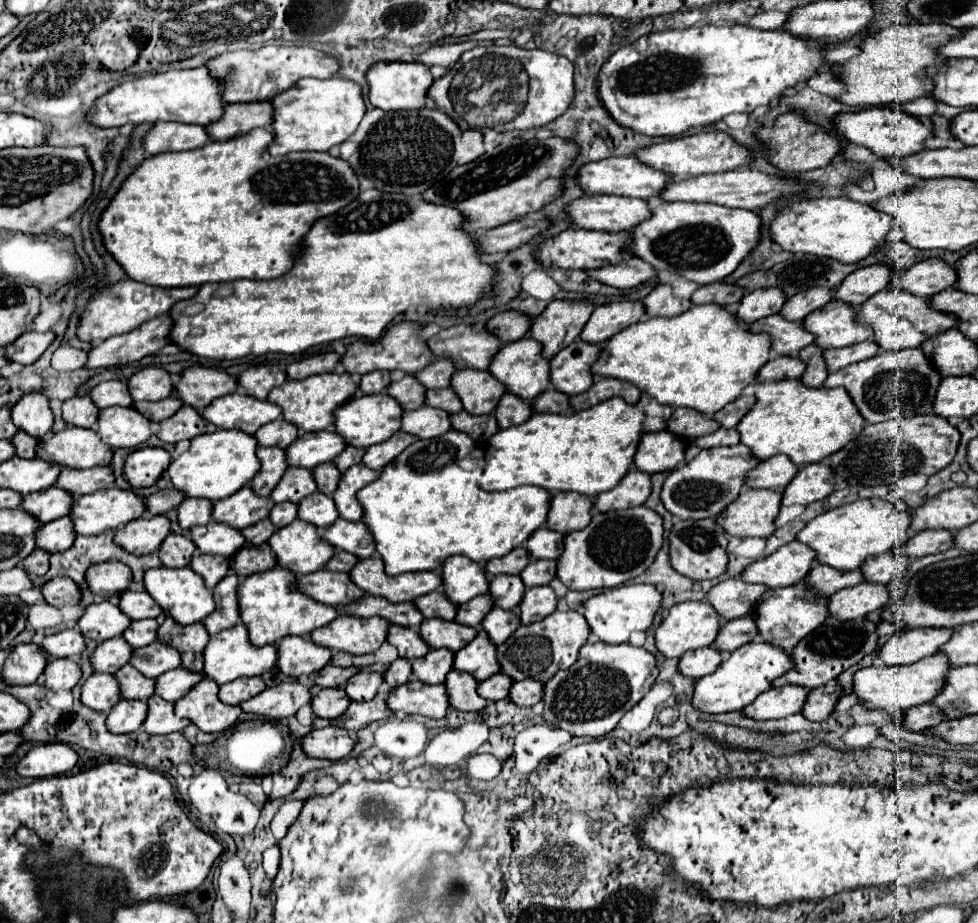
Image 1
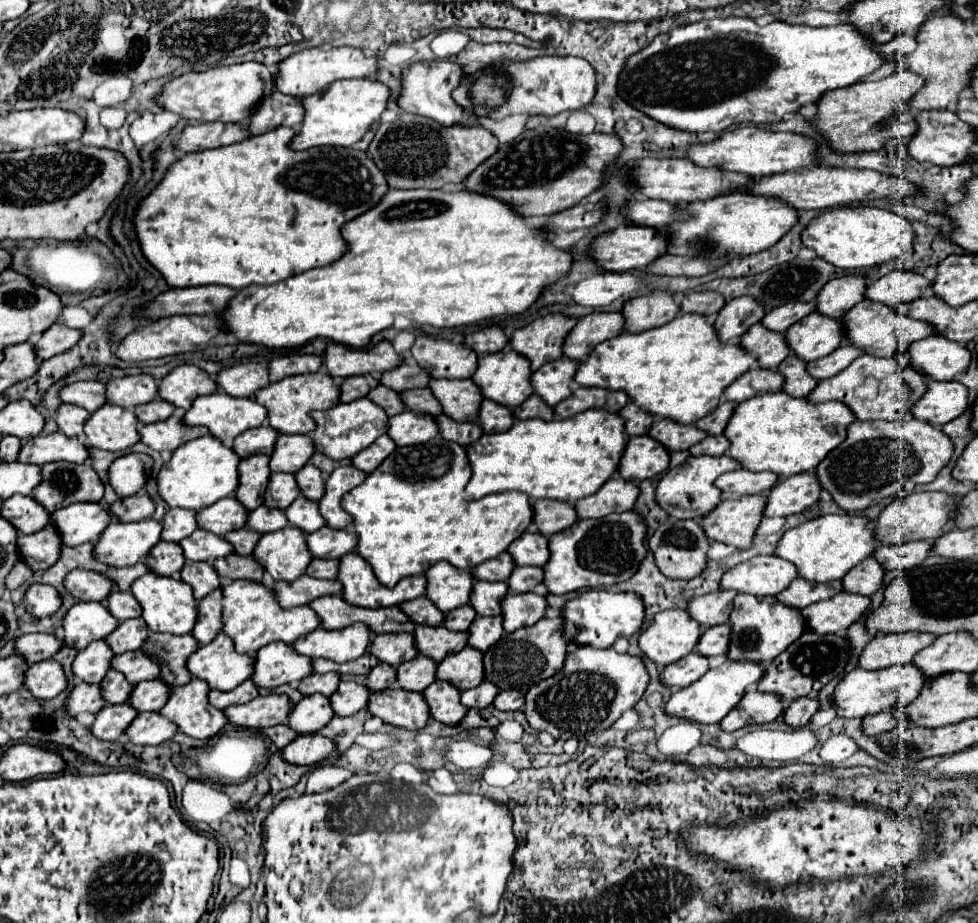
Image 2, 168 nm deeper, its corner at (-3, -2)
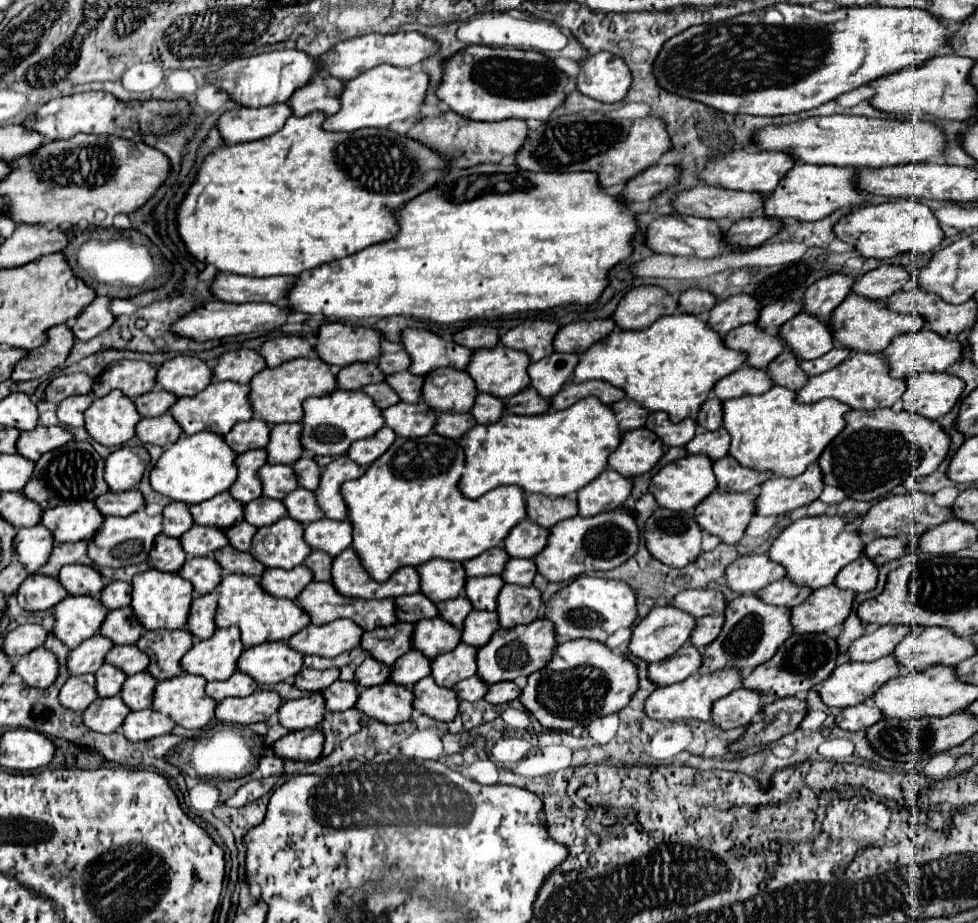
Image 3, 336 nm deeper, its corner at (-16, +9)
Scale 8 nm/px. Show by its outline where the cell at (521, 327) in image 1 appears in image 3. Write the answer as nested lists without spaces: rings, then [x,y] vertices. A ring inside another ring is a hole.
[[[474,324],[468,326],[460,332],[454,334],[454,342],[470,348],[470,350],[478,350],[478,348],[492,348],[500,342],[500,334],[498,328],[494,326],[482,326],[482,324]]]

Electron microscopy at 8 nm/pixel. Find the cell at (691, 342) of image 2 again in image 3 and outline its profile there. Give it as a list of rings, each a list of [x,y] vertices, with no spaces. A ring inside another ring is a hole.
[[[676,312],[658,318],[644,330],[616,328],[608,338],[596,342],[580,356],[574,382],[606,380],[622,388],[640,406],[668,412],[672,422],[680,422],[684,418],[696,418],[714,384],[744,364],[744,352],[728,348],[722,334],[712,332],[706,320]]]

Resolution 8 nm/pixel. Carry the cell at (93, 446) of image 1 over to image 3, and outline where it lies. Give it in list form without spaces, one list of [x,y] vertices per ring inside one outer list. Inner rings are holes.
[[[40,424],[30,432],[22,432],[16,442],[16,448],[18,448],[18,454],[36,462],[44,452],[56,450],[56,448],[68,444],[68,440],[74,440],[74,436],[70,434],[68,428]]]

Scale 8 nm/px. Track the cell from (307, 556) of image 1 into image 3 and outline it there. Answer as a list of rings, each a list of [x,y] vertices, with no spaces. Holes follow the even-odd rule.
[[[290,516],[280,518],[272,526],[258,528],[250,554],[268,568],[292,570],[310,556],[312,548],[304,540],[304,524],[296,524]]]

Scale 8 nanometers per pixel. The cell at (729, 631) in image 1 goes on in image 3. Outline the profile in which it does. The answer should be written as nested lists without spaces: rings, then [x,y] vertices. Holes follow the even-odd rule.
[[[704,616],[700,620],[696,620],[696,628],[690,636],[690,642],[704,650],[708,644],[712,644],[712,640],[716,640],[720,628],[724,626],[724,618],[722,616]]]

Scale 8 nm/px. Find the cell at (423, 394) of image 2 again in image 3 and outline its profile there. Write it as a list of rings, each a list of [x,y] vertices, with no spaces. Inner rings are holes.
[[[398,372],[398,374],[390,374],[386,378],[386,382],[398,392],[398,396],[404,402],[420,402],[420,388],[424,386],[424,378],[420,376],[412,376],[410,372]]]

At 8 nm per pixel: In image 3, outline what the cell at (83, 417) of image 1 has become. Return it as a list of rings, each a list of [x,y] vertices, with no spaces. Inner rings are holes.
[[[68,396],[66,400],[60,402],[58,406],[58,420],[68,426],[68,428],[78,428],[84,426],[84,412],[92,404],[94,396]]]

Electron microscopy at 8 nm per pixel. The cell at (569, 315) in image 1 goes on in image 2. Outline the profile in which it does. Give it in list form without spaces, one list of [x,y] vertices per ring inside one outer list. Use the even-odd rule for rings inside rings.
[[[561,313],[547,315],[541,319],[535,319],[527,327],[515,329],[509,339],[509,345],[515,353],[529,359],[531,371],[537,371],[545,363],[555,361],[563,355],[561,343],[575,323],[577,319],[569,319]]]

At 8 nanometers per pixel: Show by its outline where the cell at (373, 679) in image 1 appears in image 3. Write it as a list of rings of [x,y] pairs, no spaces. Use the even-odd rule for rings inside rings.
[[[336,680],[332,686],[322,690],[322,694],[326,698],[326,708],[334,710],[334,712],[354,708],[356,706],[356,696],[360,696],[358,684],[342,682],[342,680]]]

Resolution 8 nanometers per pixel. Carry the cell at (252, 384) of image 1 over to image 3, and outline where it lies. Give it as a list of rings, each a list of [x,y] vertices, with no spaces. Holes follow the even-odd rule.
[[[240,348],[240,350],[230,350],[218,358],[218,366],[214,368],[214,378],[248,384],[252,376],[256,372],[262,372],[264,368],[266,364],[260,352]]]

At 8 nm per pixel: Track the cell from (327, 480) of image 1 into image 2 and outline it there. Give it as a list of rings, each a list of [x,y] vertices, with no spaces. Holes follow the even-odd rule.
[[[305,465],[303,469],[299,469],[295,473],[295,481],[299,485],[299,491],[307,499],[315,501],[315,499],[319,499],[319,495],[323,495],[323,475],[317,467]]]

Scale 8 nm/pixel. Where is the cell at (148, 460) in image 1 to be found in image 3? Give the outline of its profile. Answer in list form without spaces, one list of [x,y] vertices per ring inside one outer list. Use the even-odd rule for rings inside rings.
[[[124,446],[108,456],[104,478],[112,492],[130,490],[136,484],[140,484],[148,464],[150,464],[150,454],[144,446],[136,448]]]

